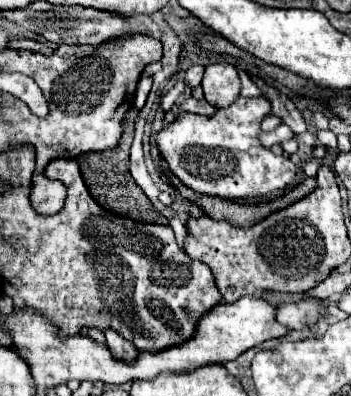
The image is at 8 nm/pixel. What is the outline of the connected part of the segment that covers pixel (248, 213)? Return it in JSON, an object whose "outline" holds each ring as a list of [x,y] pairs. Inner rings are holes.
{"outline":[[[170,176],[172,182],[176,184],[176,188],[180,190],[180,194],[188,200],[192,200],[194,204],[198,204],[210,218],[218,220],[218,222],[228,222],[232,226],[238,228],[250,228],[254,224],[258,224],[260,220],[264,220],[266,216],[288,208],[290,204],[294,204],[296,200],[302,200],[304,196],[308,196],[310,192],[316,190],[318,182],[316,178],[306,178],[300,186],[296,186],[292,192],[280,196],[274,202],[266,202],[266,204],[256,204],[256,206],[248,206],[248,204],[238,204],[238,202],[228,202],[228,200],[220,200],[216,196],[206,196],[206,194],[198,194],[192,192],[190,188],[186,188],[178,178]]]}

